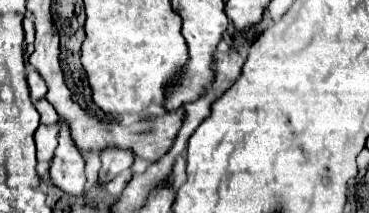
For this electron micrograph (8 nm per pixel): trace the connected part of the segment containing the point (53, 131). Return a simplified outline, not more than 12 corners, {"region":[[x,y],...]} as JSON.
{"region":[[57,125],[35,131],[37,161],[51,161],[57,149]]}

